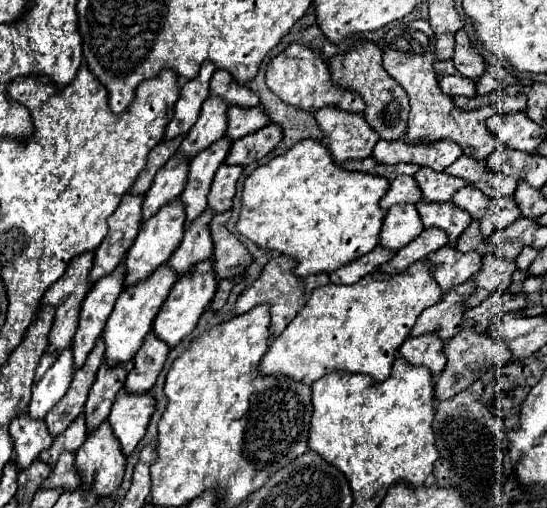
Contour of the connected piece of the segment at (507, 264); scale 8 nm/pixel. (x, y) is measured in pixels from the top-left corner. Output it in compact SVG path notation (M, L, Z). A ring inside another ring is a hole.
M486 253L482 257L484 265L480 275L476 273L472 281L476 281L476 297L486 299L496 289L508 289L512 283L512 273L516 271L516 261L504 261L498 253Z

